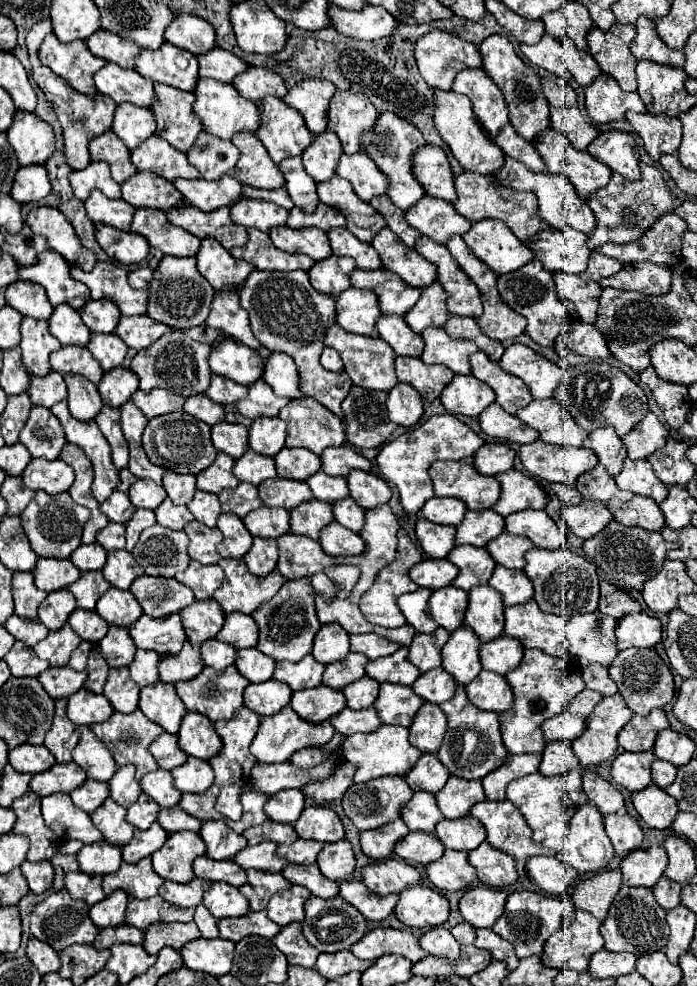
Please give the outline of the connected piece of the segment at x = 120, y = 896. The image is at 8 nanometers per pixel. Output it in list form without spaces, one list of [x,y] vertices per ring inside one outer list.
[[[113,892],[105,900],[91,906],[89,916],[97,928],[105,926],[121,926],[125,922],[125,908],[127,908],[127,894],[125,892]]]

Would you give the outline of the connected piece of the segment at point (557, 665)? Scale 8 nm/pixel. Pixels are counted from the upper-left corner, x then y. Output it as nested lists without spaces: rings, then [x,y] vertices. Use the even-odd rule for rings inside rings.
[[[525,650],[523,662],[515,672],[505,674],[505,680],[509,682],[513,690],[513,706],[499,714],[501,722],[501,736],[503,744],[509,754],[541,754],[545,748],[545,738],[541,732],[541,724],[547,718],[553,718],[565,710],[567,700],[573,698],[577,692],[573,678],[569,676],[569,664],[567,659],[555,658],[539,650]]]

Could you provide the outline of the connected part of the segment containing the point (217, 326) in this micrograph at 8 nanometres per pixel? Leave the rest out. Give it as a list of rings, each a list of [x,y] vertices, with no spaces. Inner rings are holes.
[[[217,292],[211,312],[207,318],[207,326],[213,330],[223,332],[223,336],[233,338],[253,350],[259,350],[261,344],[251,332],[249,326],[249,316],[247,312],[239,306],[239,294],[223,294]]]

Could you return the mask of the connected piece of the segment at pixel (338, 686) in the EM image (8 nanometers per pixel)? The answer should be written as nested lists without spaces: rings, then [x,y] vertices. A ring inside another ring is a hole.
[[[349,652],[343,660],[329,664],[325,668],[323,674],[323,686],[335,688],[335,690],[343,690],[345,686],[353,684],[355,680],[365,676],[365,664],[367,664],[367,656],[359,654],[359,652]]]

